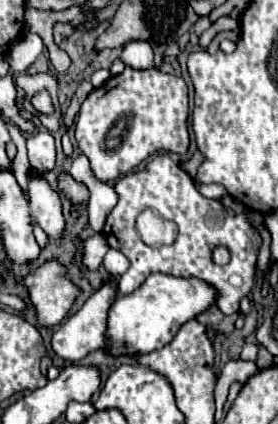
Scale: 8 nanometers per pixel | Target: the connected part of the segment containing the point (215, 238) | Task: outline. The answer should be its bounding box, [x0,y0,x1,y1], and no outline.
[103,154,261,316]

